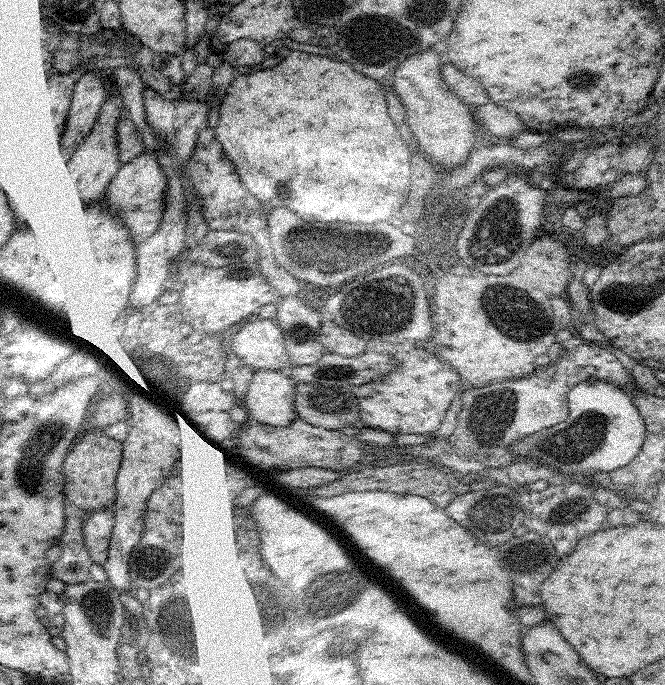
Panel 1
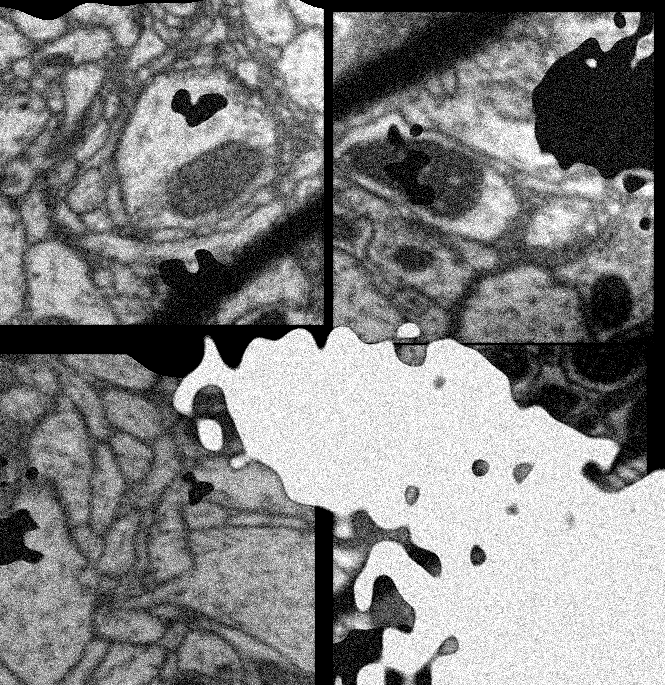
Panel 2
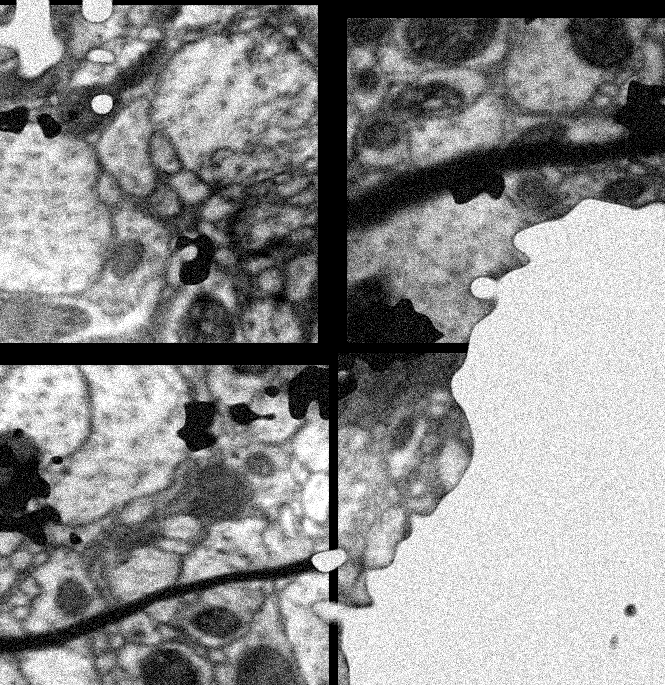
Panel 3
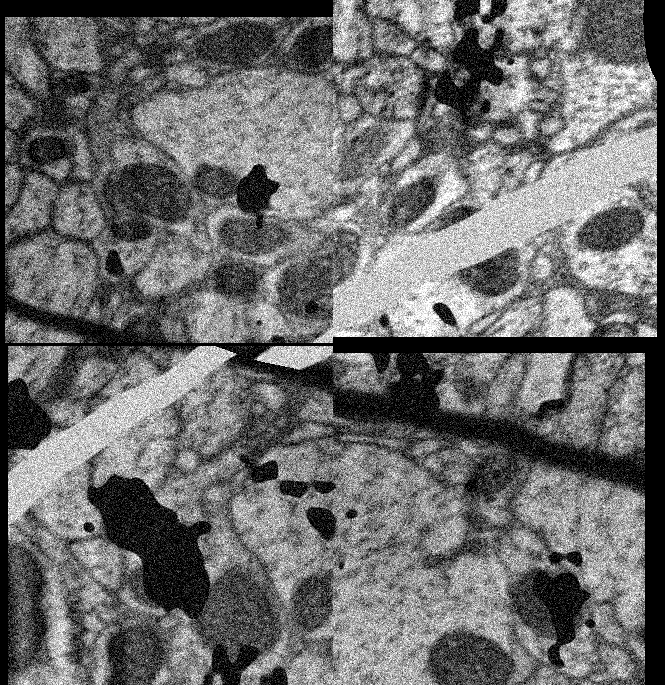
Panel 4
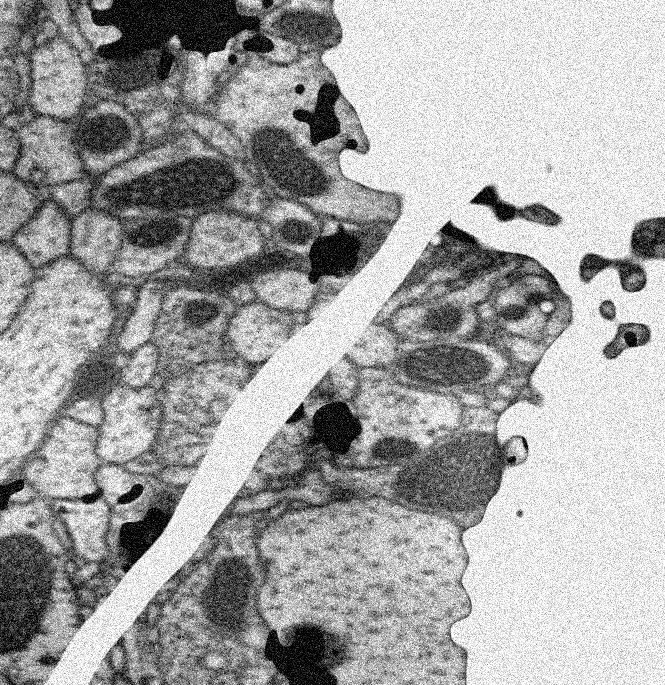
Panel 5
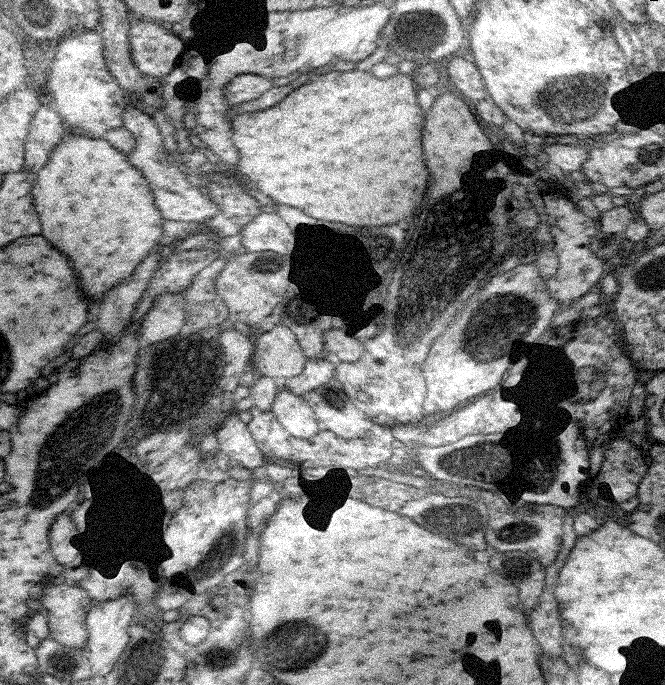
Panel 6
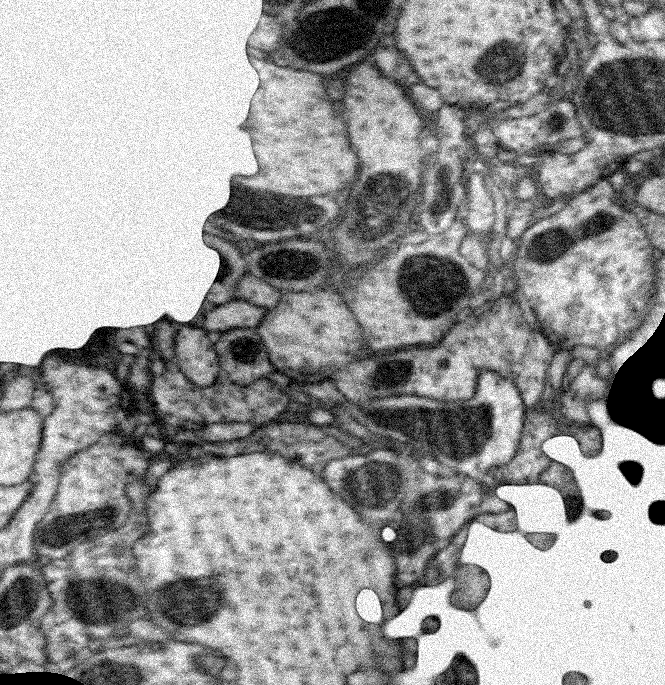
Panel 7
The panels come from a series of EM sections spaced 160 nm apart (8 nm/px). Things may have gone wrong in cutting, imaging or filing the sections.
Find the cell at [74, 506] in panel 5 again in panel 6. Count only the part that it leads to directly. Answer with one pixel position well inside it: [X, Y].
[138, 570]

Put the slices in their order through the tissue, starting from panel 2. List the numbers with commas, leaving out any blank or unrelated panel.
2, 6, 7, 1, 3, 4, 5

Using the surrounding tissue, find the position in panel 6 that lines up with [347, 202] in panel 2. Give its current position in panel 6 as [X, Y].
[453, 500]

